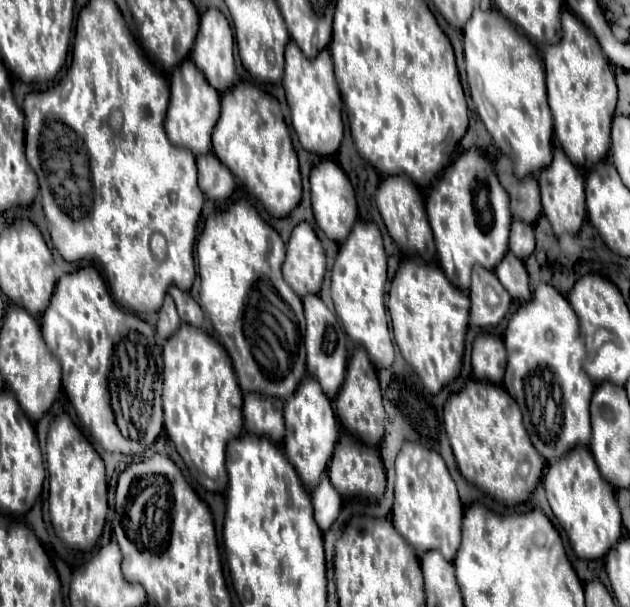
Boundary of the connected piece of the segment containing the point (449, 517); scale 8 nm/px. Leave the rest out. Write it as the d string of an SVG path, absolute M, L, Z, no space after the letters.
M404 443L396 457L396 485L392 507L392 523L396 531L416 549L416 553L438 549L444 559L452 561L460 545L462 517L464 507L442 455L420 443Z

